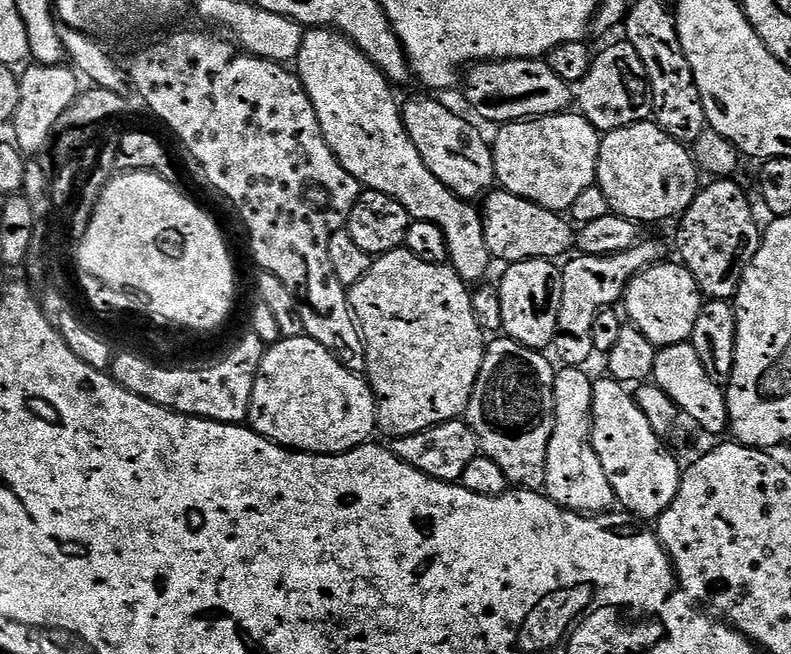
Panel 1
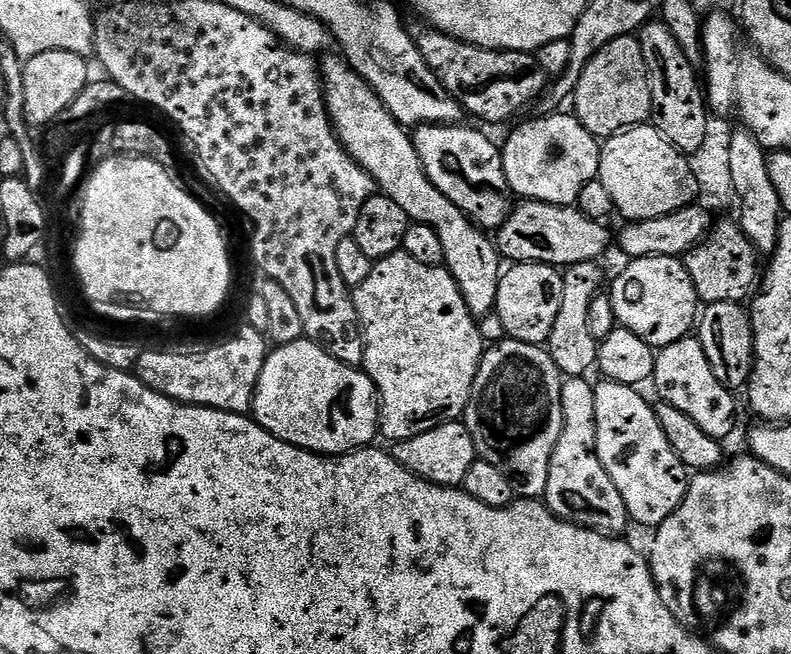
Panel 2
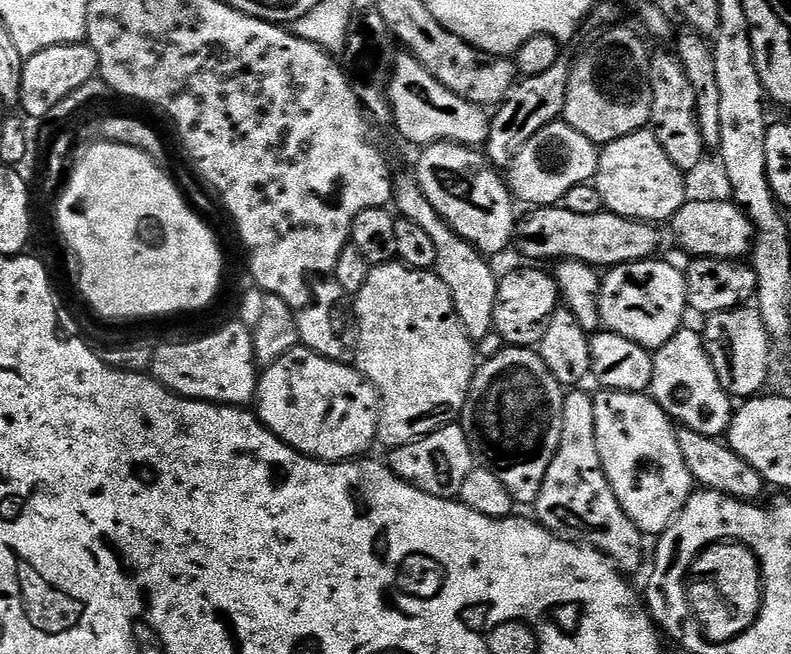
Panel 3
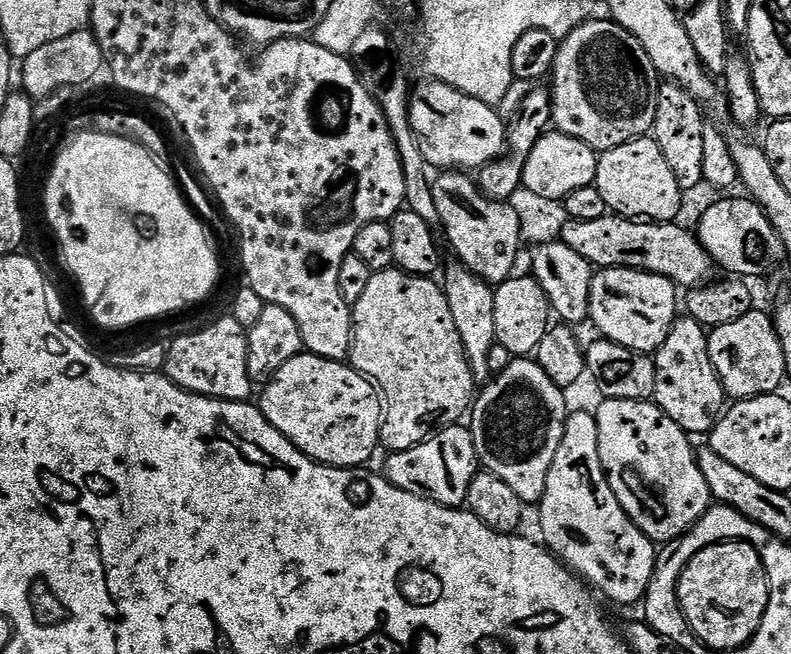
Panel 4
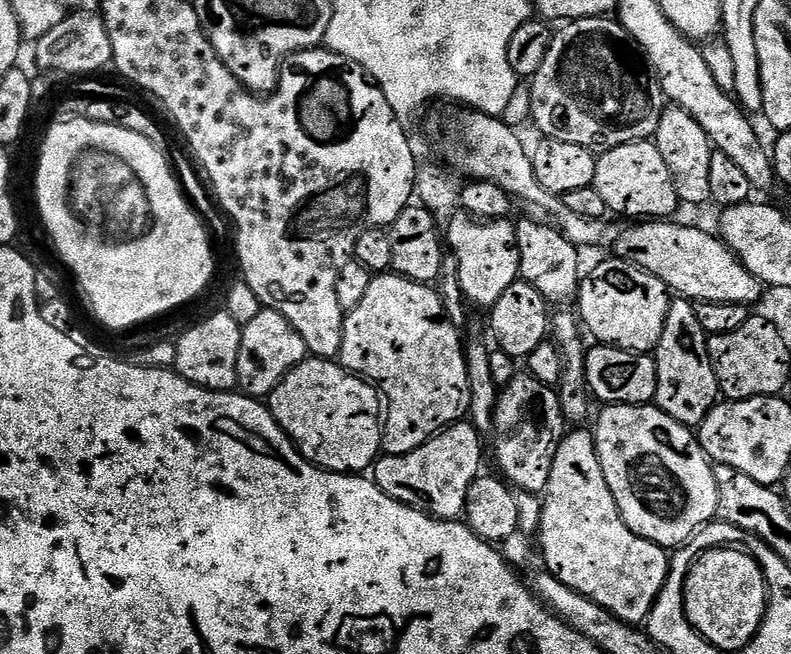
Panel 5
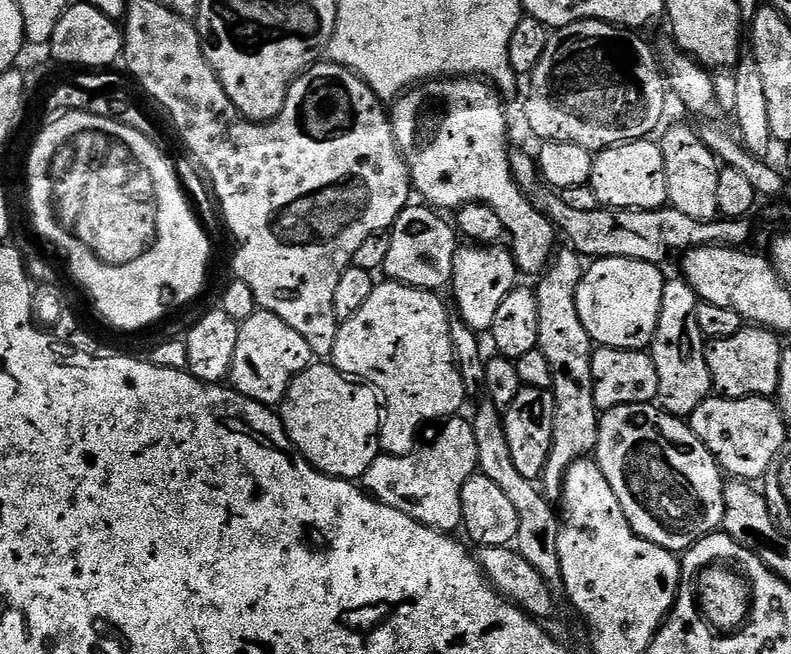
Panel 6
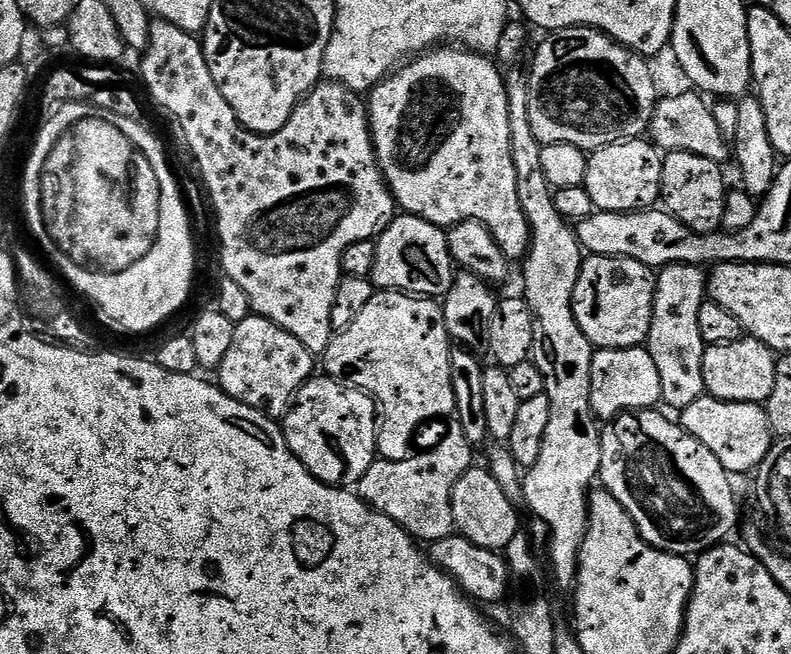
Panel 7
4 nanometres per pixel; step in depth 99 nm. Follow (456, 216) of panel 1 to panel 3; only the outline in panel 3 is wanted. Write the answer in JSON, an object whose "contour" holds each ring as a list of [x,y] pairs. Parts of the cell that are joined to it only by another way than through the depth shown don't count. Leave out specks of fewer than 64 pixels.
{"contour":[[[411,175],[404,176],[394,184],[394,208],[403,219],[418,222],[430,239],[434,241],[434,250],[438,254],[435,273],[446,282],[446,290],[450,290],[450,298],[454,298],[454,310],[466,330],[466,334],[474,342],[486,338],[486,334],[494,331],[492,319],[494,318],[494,302],[498,298],[498,272],[491,268],[489,257],[474,247],[470,242],[463,240],[458,233],[430,206],[426,194],[422,194],[420,183]]]}

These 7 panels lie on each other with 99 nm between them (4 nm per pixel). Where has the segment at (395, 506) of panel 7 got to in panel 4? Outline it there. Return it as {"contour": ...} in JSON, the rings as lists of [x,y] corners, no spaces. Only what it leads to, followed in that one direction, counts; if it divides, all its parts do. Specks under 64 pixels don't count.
{"contour":[[[460,422],[441,428],[418,446],[393,452],[387,458],[382,472],[388,483],[447,508],[459,508],[467,501],[470,482],[478,471],[472,429]]]}

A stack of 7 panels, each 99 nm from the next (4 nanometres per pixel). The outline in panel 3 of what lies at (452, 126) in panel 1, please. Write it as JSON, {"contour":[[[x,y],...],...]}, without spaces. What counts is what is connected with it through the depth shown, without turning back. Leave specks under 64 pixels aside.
{"contour":[[[443,140],[427,145],[416,160],[414,179],[420,183],[422,194],[442,214],[442,218],[466,242],[470,242],[483,256],[495,258],[513,243],[516,235],[517,201],[505,177],[491,164],[479,147],[451,144]]]}

